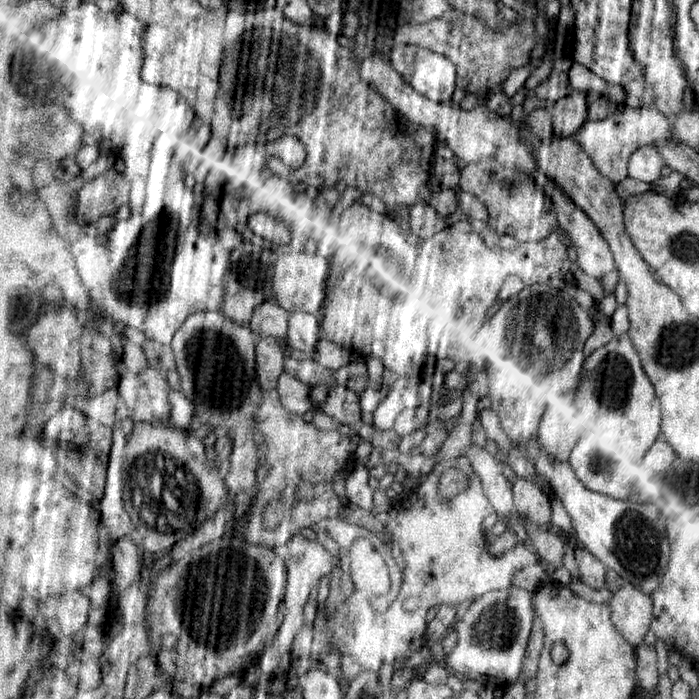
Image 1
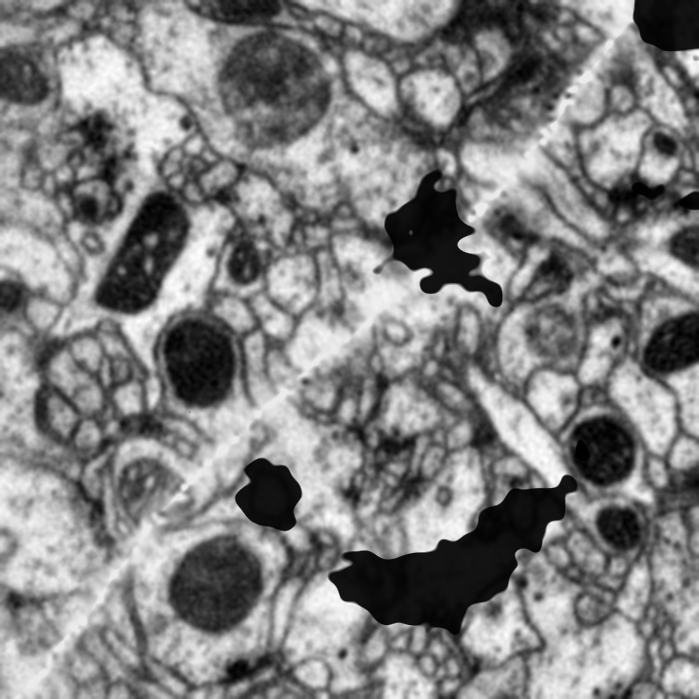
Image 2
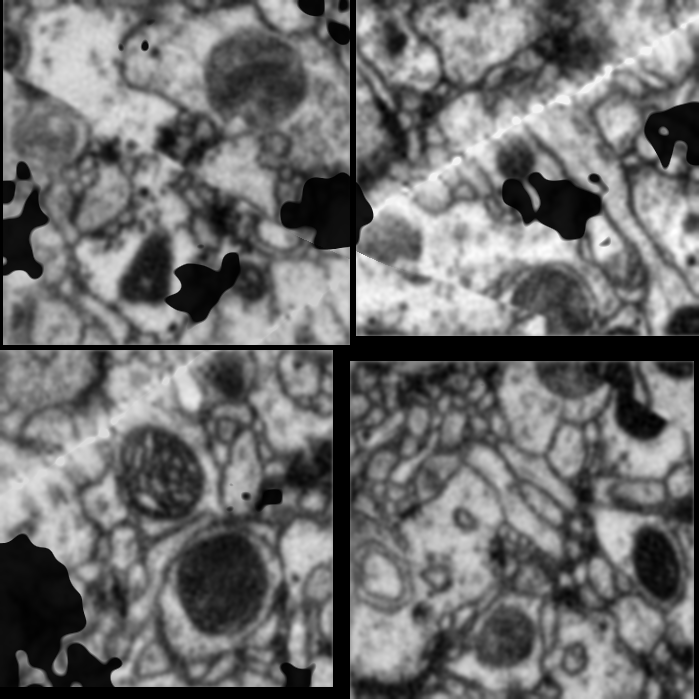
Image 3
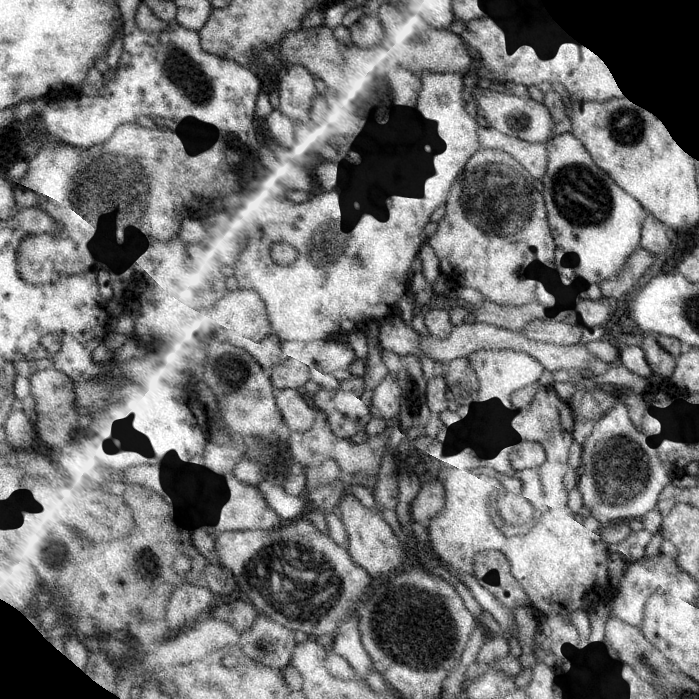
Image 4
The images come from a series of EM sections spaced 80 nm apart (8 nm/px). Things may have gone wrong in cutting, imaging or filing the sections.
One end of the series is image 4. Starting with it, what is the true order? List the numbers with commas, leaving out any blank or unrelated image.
4, 3, 1, 2

